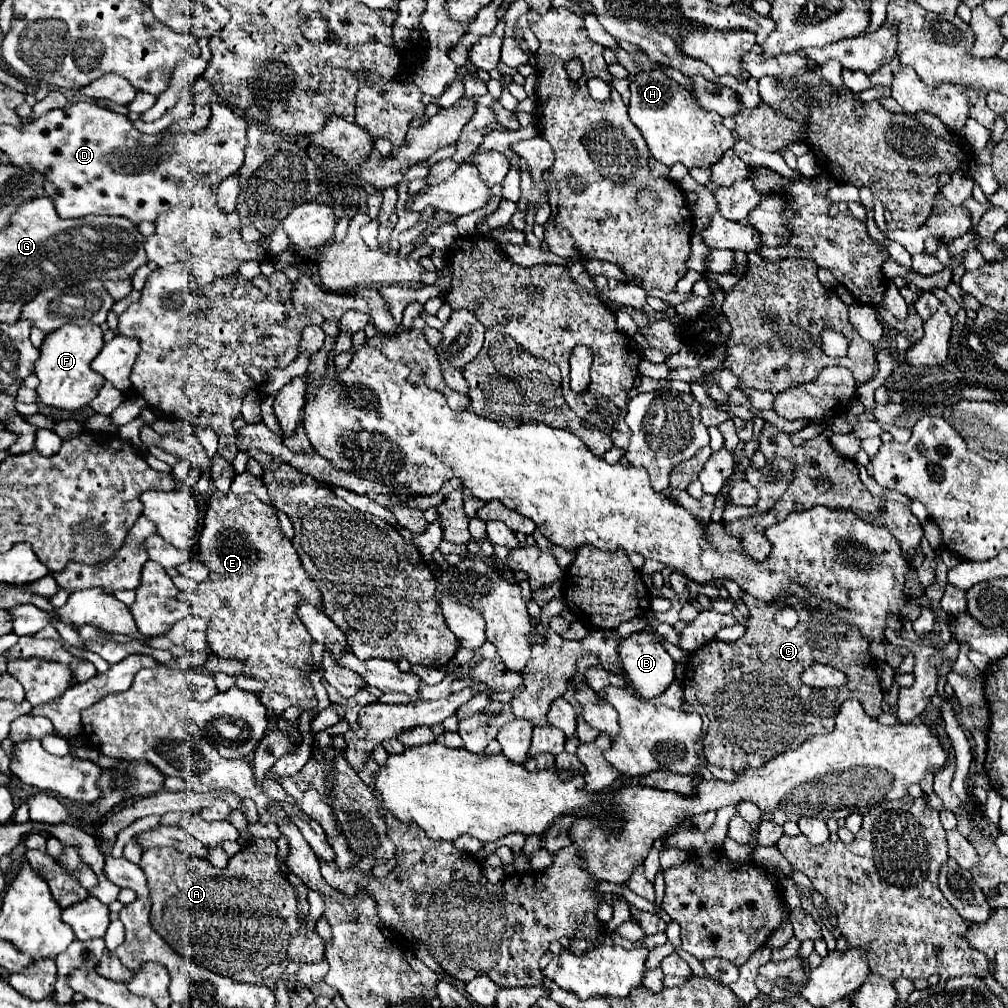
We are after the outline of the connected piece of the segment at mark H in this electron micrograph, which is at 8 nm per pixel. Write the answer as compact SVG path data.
M649 69L631 83L629 117L647 141L651 155L667 167L673 167L675 163L681 163L687 169L711 167L735 145L731 131L723 127L723 117L701 109L685 87L671 81L659 69Z

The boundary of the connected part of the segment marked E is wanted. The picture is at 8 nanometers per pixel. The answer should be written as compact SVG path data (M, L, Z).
M215 491L209 499L203 531L199 537L199 561L209 569L209 577L199 583L195 591L181 591L179 599L191 607L191 615L209 619L205 635L211 653L221 659L243 661L243 675L265 683L257 695L259 701L275 715L283 715L283 711L289 707L297 707L301 713L317 709L315 691L309 681L309 673L313 671L313 637L299 621L297 605L299 601L307 601L315 607L321 607L321 591L317 583L305 573L293 543L281 531L275 509L253 495L239 497L231 491Z

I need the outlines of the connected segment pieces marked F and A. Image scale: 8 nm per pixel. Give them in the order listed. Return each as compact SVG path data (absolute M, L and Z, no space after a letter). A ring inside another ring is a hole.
M63 325L61 329L47 335L45 343L41 345L41 357L35 363L35 375L39 377L37 397L43 405L75 411L89 405L89 401L97 395L97 389L105 383L105 379L95 373L89 363L97 357L103 347L103 331L99 325Z
M251 839L237 855L229 857L229 865L225 869L217 869L205 859L191 857L171 847L143 851L139 867L147 877L151 897L151 925L155 933L159 933L171 949L199 967L229 975L241 983L257 983L269 989L277 987L281 973L291 961L319 963L323 959L325 941L315 929L309 929L307 915L299 915L297 893L289 885L287 877L279 871L275 853L277 845L273 839Z

